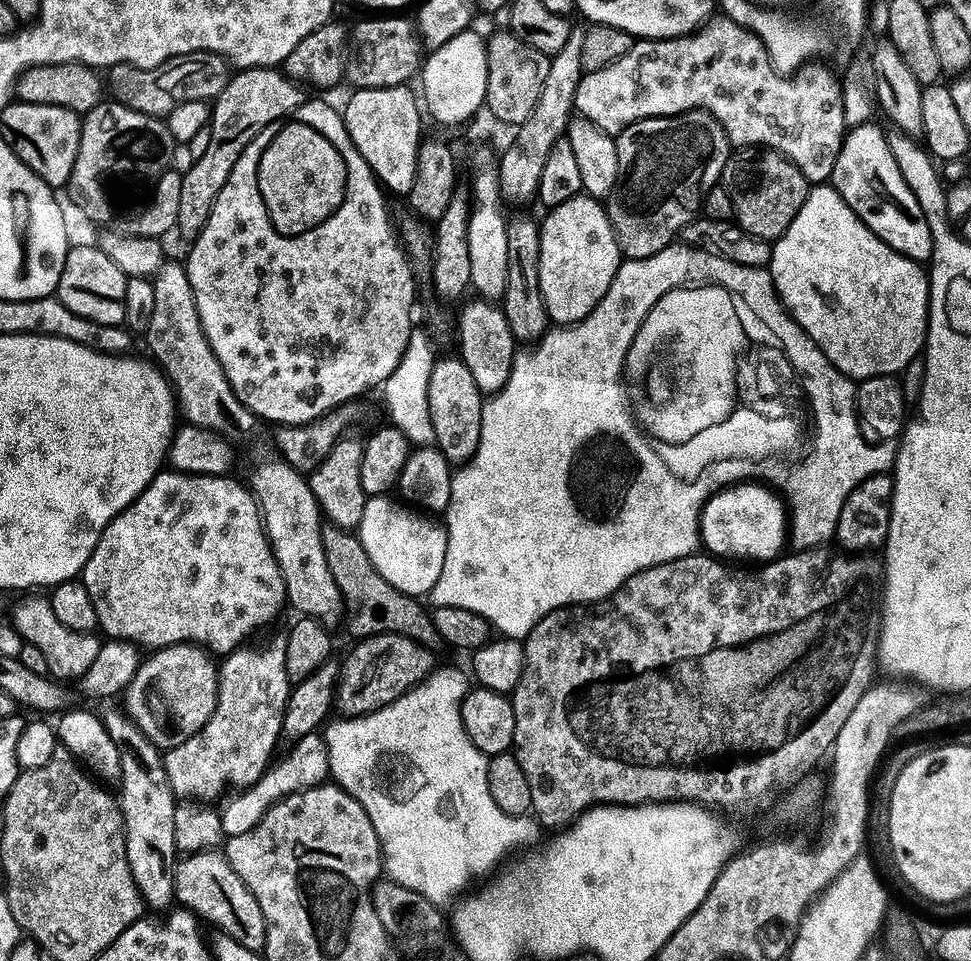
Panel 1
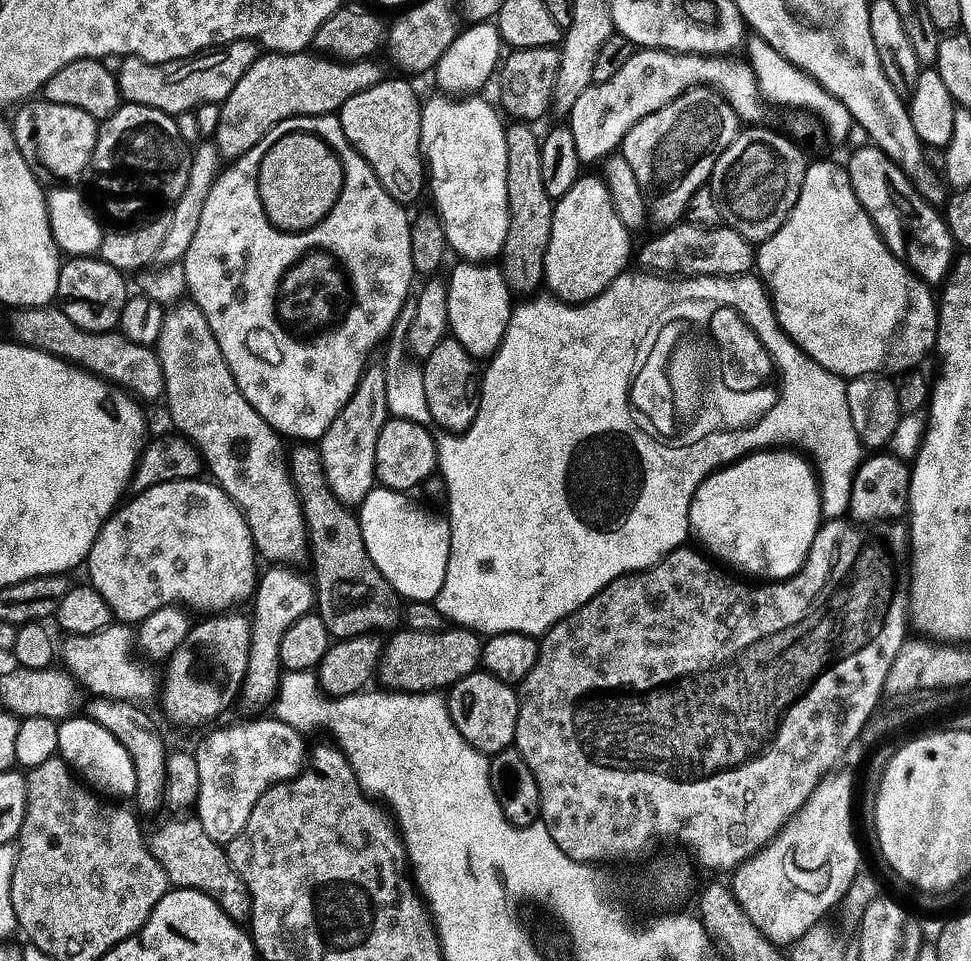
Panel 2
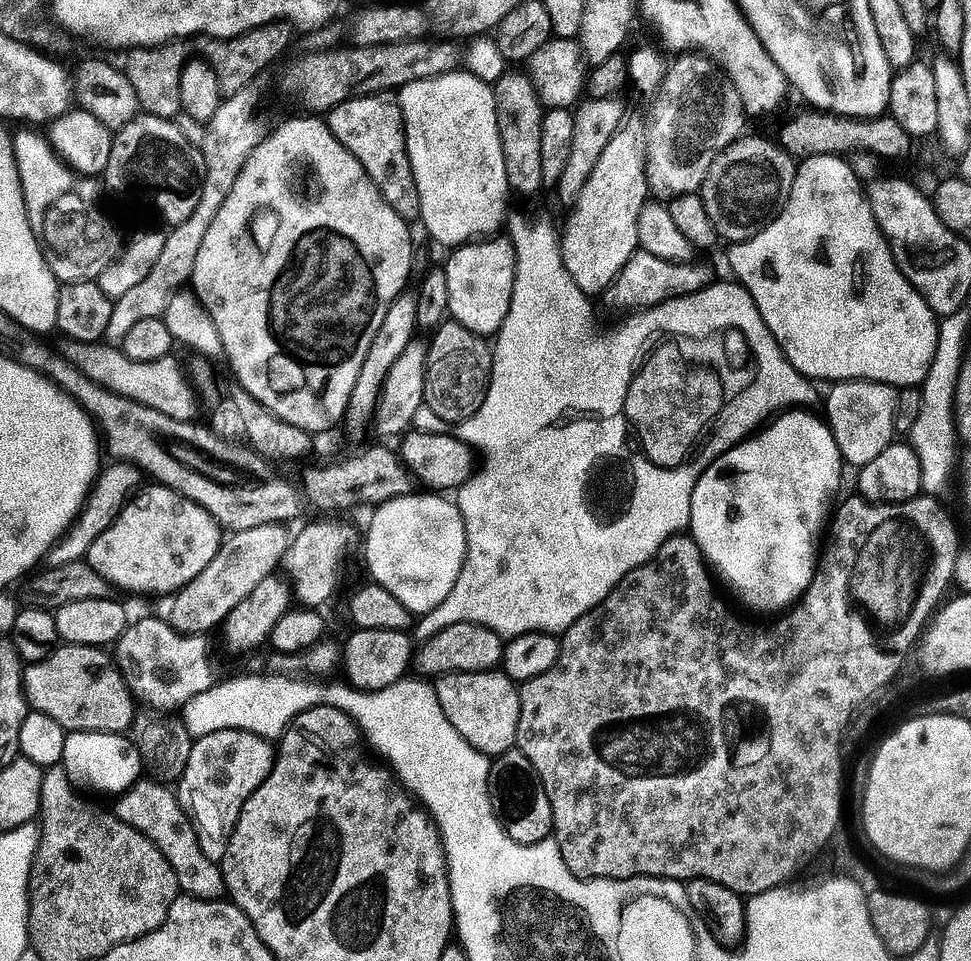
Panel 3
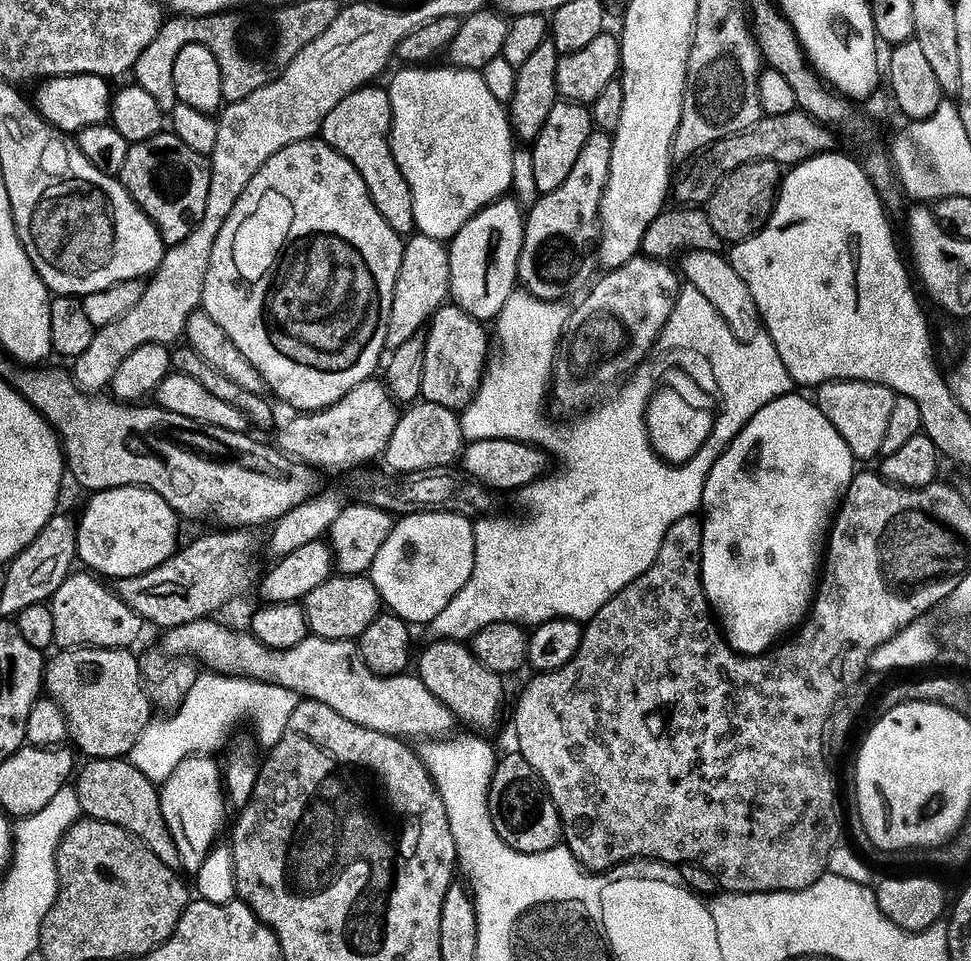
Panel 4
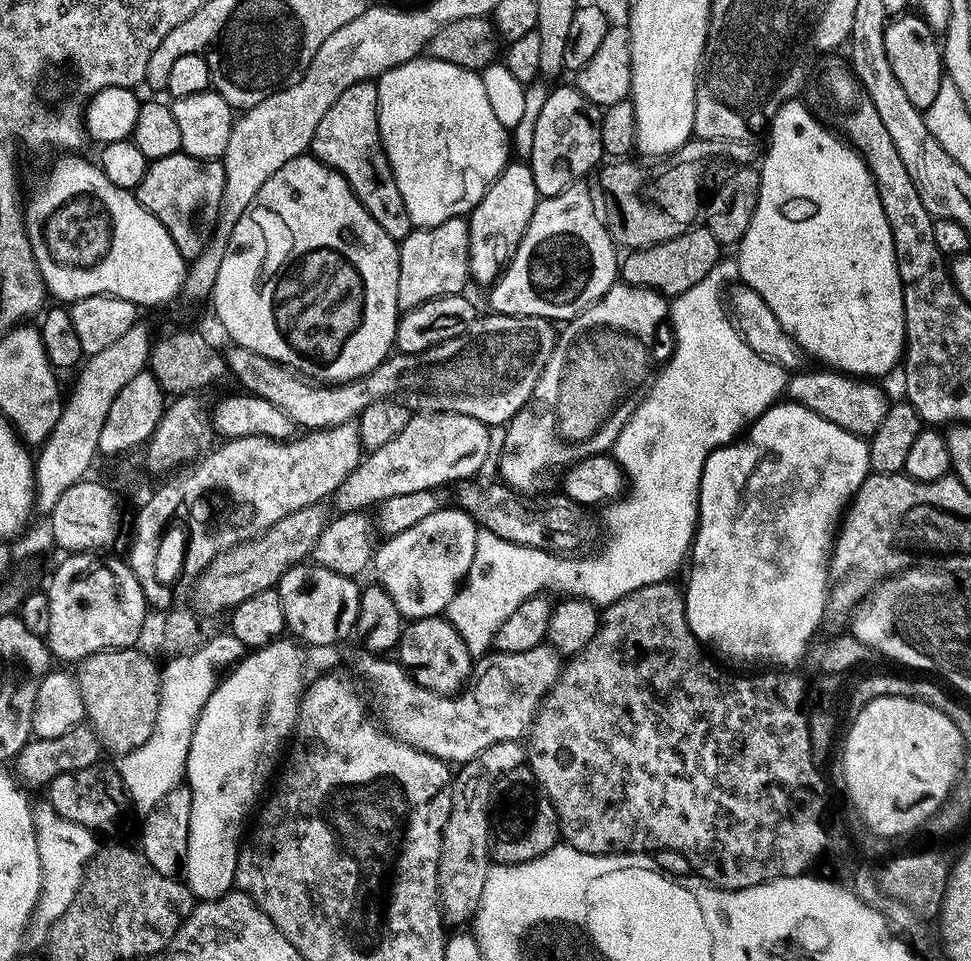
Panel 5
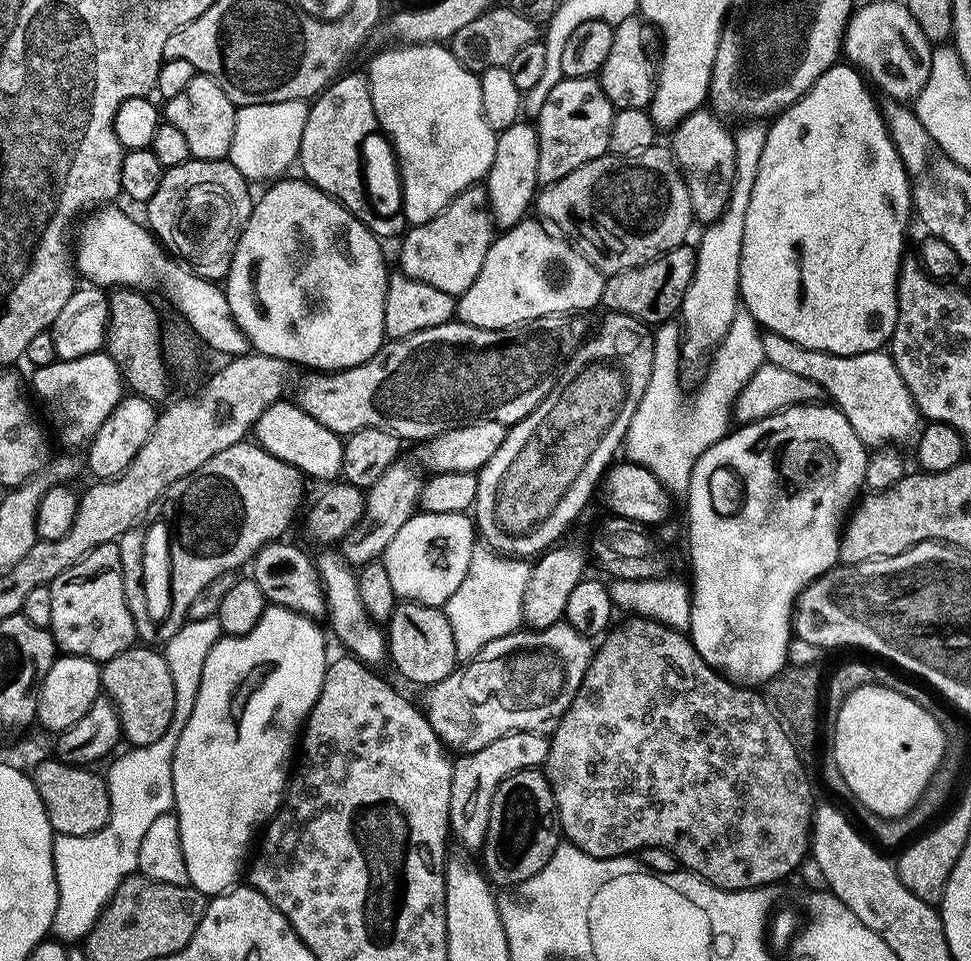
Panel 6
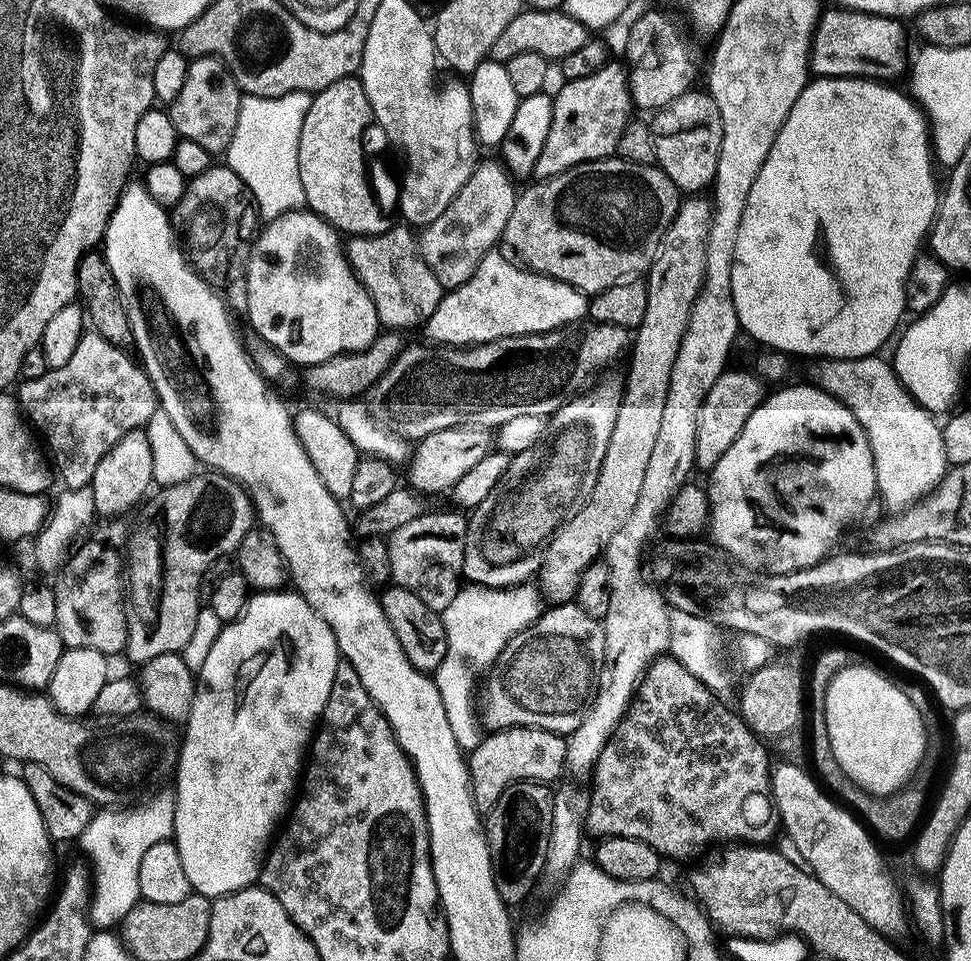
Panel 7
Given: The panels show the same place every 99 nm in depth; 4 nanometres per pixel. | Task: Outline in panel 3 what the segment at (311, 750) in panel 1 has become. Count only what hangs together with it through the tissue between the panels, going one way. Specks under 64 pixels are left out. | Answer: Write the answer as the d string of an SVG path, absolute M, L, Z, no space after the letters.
M224 729L195 741L190 762L178 783L178 795L184 811L200 833L202 854L223 861L228 840L242 814L242 806L266 782L276 761L277 749L268 740L238 729Z

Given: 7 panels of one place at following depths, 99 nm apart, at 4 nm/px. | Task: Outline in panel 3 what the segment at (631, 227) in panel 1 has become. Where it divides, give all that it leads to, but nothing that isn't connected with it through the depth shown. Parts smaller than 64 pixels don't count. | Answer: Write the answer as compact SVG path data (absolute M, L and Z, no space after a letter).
M680 54L675 57L676 60L671 61L670 67L667 69L664 77L664 83L656 99L656 106L652 112L652 121L649 119L646 124L646 135L648 138L648 145L644 151L644 161L646 162L646 170L648 171L648 186L651 195L660 202L671 202L684 195L692 193L699 193L703 184L706 182L707 175L710 174L710 168L714 165L715 159L730 147L733 143L745 135L744 127L750 123L748 112L744 108L744 99L742 94L736 88L736 84L727 75L721 75L722 69L711 56L703 54Z

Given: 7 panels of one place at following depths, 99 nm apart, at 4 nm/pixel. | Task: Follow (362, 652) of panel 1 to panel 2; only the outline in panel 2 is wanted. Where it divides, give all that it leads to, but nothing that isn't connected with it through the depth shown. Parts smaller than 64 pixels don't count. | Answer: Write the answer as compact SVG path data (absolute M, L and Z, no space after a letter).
M452 626L442 632L413 632L404 628L393 636L395 637L385 645L378 671L378 680L383 683L381 685L393 693L408 695L408 688L428 688L432 694L440 694L449 686L462 682L462 678L470 678L470 674L481 671L484 662L484 640L470 628Z

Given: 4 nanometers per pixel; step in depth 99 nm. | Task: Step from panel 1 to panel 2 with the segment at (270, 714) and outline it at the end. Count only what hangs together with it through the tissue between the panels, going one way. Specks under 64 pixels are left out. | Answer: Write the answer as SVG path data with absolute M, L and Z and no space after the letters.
M272 566L259 579L254 597L256 616L252 623L252 645L250 646L250 666L244 679L243 699L252 704L275 701L280 689L282 667L280 651L283 636L299 619L306 618L317 607L316 590L311 579L292 566Z

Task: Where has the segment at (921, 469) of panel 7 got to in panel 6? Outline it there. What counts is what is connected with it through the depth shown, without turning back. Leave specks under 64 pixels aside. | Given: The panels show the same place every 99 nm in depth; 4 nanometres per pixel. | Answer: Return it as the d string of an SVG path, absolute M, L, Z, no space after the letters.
M764 336L765 361L801 378L810 378L824 388L827 397L841 414L854 426L854 434L869 449L879 450L885 446L900 446L907 440L915 441L922 428L922 417L916 408L906 382L887 351L881 350L861 356L835 356L825 352L806 350L790 338Z

